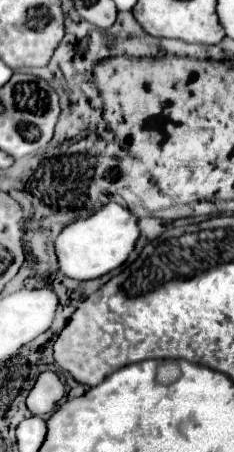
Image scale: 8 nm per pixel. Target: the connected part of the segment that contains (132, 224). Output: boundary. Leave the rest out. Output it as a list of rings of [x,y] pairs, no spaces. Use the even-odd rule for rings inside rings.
[[[108,203],[90,217],[76,219],[74,223],[66,225],[54,239],[60,273],[78,281],[102,277],[126,261],[126,257],[134,249],[136,239],[138,239],[136,217],[122,205]]]

